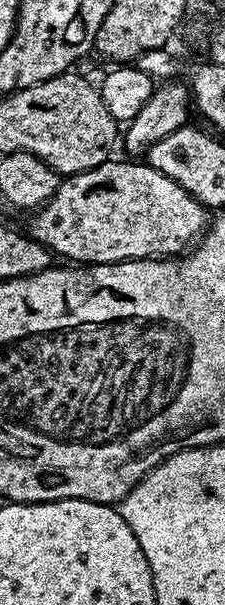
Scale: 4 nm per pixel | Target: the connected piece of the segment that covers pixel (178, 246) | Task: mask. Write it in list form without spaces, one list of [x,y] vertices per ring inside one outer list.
[[[111,159],[100,163],[96,167],[92,167],[88,171],[83,173],[71,173],[59,184],[58,189],[54,192],[54,196],[41,206],[33,214],[34,217],[30,221],[30,229],[28,228],[29,236],[32,236],[38,240],[39,243],[45,245],[50,250],[51,254],[57,255],[58,253],[62,257],[67,257],[67,262],[81,263],[82,265],[111,265],[117,261],[139,261],[144,257],[157,257],[159,259],[164,257],[173,257],[175,255],[181,255],[191,248],[201,238],[204,230],[208,225],[208,210],[205,205],[197,201],[184,187],[180,187],[180,183],[176,183],[172,179],[168,179],[168,175],[164,175],[160,171],[156,171],[148,163],[141,163],[137,165],[137,160],[126,159],[130,161],[117,161],[117,159]]]

